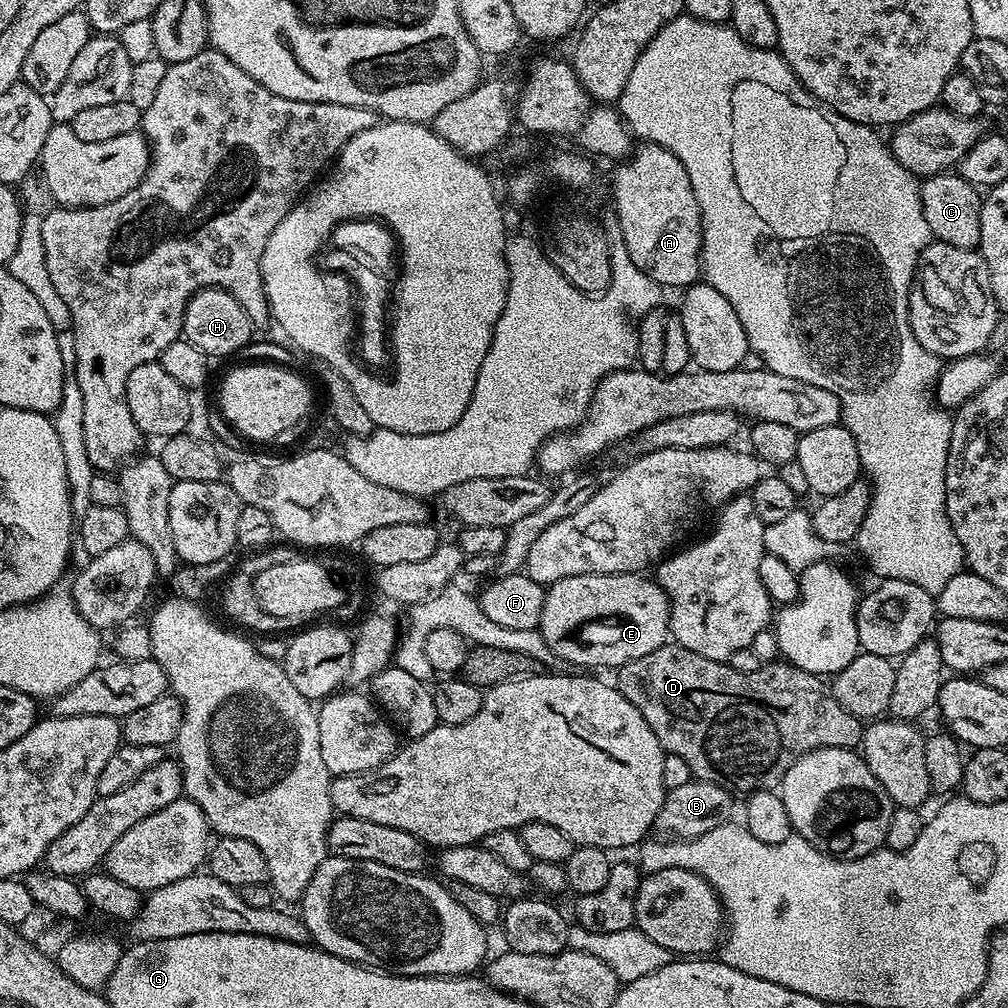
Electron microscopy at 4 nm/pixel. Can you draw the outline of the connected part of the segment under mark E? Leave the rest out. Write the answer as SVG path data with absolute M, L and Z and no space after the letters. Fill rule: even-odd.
M619 572L618 574L582 574L581 576L567 576L558 582L547 585L542 606L542 618L540 619L540 633L550 646L550 650L557 656L559 661L566 660L570 664L577 664L580 670L596 670L592 668L609 668L615 670L621 668L626 662L634 662L634 658L643 658L653 650L658 650L670 640L670 610L668 609L668 596L664 589L656 583L655 579L639 572Z

